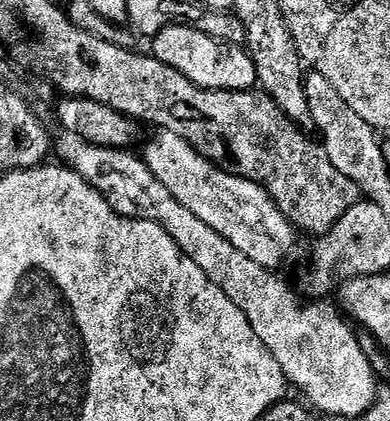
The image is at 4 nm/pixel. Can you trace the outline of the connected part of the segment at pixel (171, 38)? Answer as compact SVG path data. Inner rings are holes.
M194 25L165 27L153 36L153 43L155 58L177 69L193 85L211 85L211 91L249 91L256 86L255 63L242 46L215 40L199 32Z

